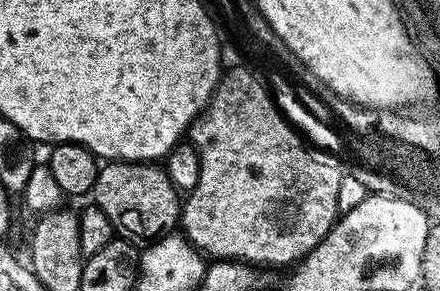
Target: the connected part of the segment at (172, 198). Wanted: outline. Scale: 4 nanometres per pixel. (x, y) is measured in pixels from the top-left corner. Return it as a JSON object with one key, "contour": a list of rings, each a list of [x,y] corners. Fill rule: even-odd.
{"contour":[[[125,161],[103,162],[99,166],[98,176],[94,182],[92,203],[93,206],[98,207],[105,213],[108,221],[112,221],[112,225],[123,236],[133,237],[135,240],[157,240],[159,237],[173,232],[180,223],[180,192],[172,185],[172,181],[167,177],[165,170],[150,161],[145,163],[127,163]]]}

